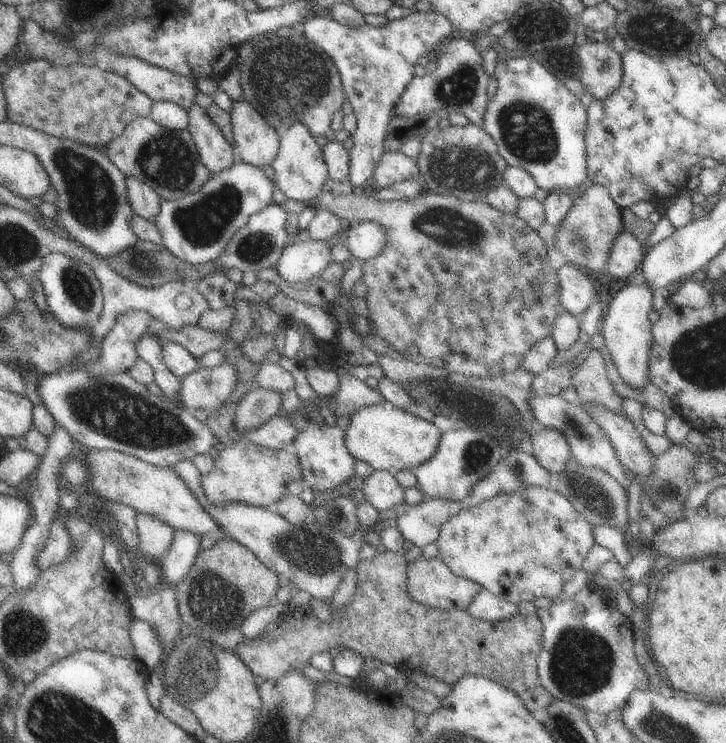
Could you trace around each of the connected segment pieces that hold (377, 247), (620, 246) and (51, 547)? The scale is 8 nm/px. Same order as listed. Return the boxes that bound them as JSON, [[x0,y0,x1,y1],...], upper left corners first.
[[343,221,387,262],[607,229,644,279],[35,515,71,571]]

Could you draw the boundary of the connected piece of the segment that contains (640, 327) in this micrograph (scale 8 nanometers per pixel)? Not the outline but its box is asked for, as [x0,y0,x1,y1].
[600,282,653,390]

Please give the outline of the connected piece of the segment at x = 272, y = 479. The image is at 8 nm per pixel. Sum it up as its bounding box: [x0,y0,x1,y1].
[202,436,307,506]

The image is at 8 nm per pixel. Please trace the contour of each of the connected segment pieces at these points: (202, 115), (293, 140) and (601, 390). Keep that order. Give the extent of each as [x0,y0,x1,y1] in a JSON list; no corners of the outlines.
[[187,103,237,175],[271,122,329,200],[571,347,626,415]]

